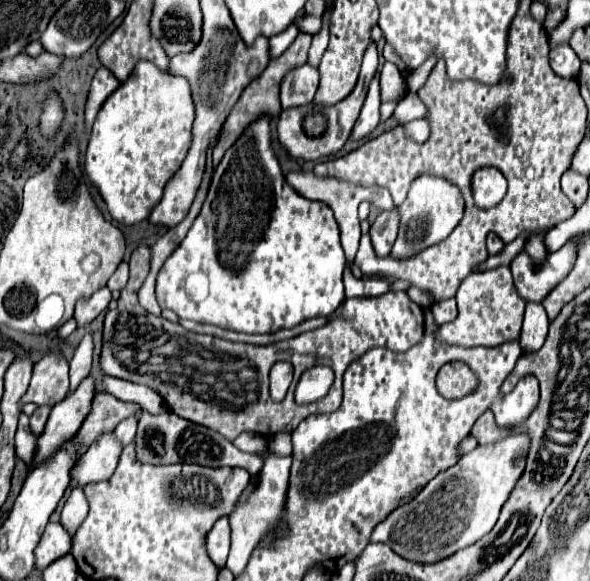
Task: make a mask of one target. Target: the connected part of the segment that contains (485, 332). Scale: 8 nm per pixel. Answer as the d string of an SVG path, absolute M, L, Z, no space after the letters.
M500 265L486 273L468 275L456 293L458 317L452 323L440 325L438 341L460 347L498 347L508 341L518 341L522 328L522 319L526 301L518 295L510 267Z

